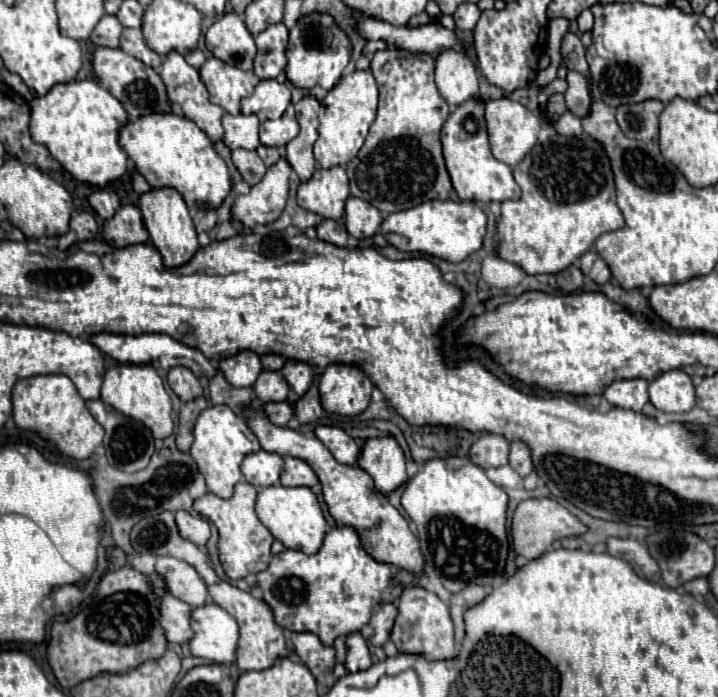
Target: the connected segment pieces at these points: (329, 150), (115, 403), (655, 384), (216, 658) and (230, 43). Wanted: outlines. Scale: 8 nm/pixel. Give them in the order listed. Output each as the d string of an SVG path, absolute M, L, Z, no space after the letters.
M355 70L349 76L343 76L333 90L321 100L323 110L319 116L319 138L315 142L315 160L321 168L345 166L363 146L371 122L377 114L377 84L373 74L367 70Z
M117 364L105 372L101 398L105 404L115 408L125 416L133 416L133 420L141 420L151 432L153 438L167 438L173 433L172 401L165 392L161 376L153 366L135 366L135 364Z
M669 370L649 382L651 404L663 412L689 412L695 406L695 386L681 370Z
M211 602L201 608L193 608L191 628L195 636L187 644L193 656L227 666L235 662L239 626L229 612Z
M235 12L225 14L223 18L215 20L213 26L209 26L205 44L215 58L241 70L253 70L255 42L245 22Z

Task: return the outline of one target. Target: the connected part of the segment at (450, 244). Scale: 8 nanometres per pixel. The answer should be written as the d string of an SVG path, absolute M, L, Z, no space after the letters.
M429 200L415 208L389 214L381 224L381 234L403 252L423 252L447 262L463 262L483 244L487 216L471 202Z

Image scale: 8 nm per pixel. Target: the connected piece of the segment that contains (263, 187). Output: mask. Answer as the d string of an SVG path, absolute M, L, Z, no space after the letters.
M285 158L277 160L267 168L267 174L259 184L251 186L247 194L237 196L231 208L231 216L243 222L247 228L275 222L285 208L291 172L293 168L289 168L289 162Z

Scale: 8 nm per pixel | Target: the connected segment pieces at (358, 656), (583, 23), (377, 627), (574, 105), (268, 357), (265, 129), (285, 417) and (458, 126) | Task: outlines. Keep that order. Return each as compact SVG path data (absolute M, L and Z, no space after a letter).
M355 632L347 636L347 660L345 660L345 668L349 672L359 672L371 666L371 654L367 648L367 640Z
M590 9L584 10L577 18L578 30L581 34L591 30L593 23L593 15Z
M381 604L373 612L373 616L369 620L369 626L373 628L373 636L371 636L373 646L385 646L385 642L391 636L391 630L393 630L395 616L397 616L397 608L393 604Z
M569 72L567 74L567 92L565 92L565 104L567 110L579 118L585 116L585 112L589 112L591 108L591 96L587 90L587 82L579 72Z
M265 354L261 356L261 364L263 364L263 370L281 370L285 364L285 358L277 354Z
M287 114L277 118L277 120L265 120L259 126L261 144L265 144L265 146L275 146L275 148L285 146L297 134L299 134L299 124L295 118L289 118Z
M277 402L277 404L263 404L261 408L271 424L285 426L293 418L293 406L289 402Z
M471 98L459 104L457 110L443 124L441 130L443 156L453 180L453 188L461 200L479 200L479 202L519 200L521 188L515 184L511 168L499 162L489 150L483 112L485 112L485 104L479 98Z

